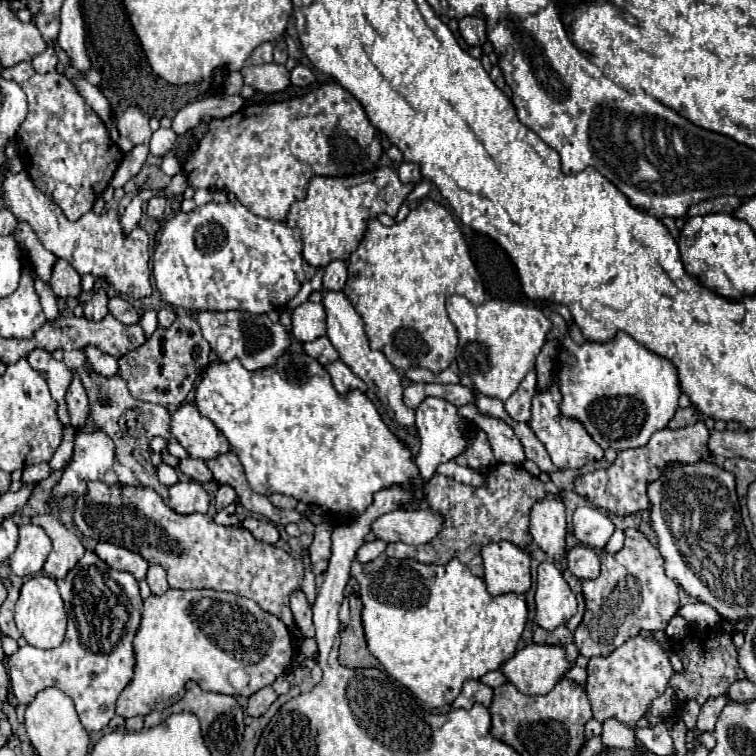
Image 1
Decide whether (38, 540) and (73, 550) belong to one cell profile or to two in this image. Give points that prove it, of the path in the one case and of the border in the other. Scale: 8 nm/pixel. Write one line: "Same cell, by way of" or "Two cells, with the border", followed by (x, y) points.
Two cells, with the border (36, 524), (44, 528), (53, 546), (44, 564), (42, 574)

